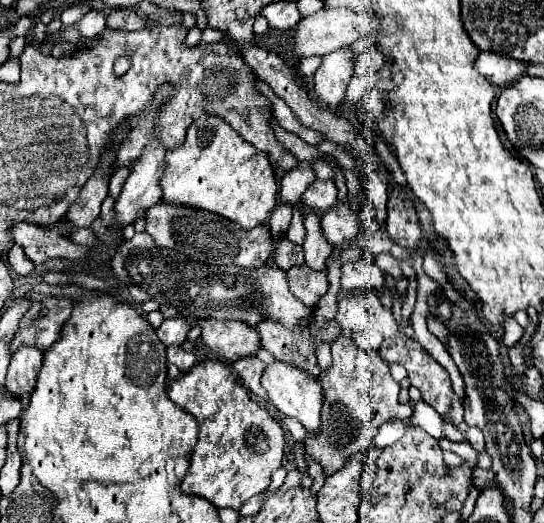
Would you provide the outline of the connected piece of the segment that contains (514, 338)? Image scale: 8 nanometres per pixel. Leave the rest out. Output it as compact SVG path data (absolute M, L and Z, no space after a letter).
M509 316L505 318L504 328L502 338L506 338L506 347L510 349L522 337L524 330L513 317Z

